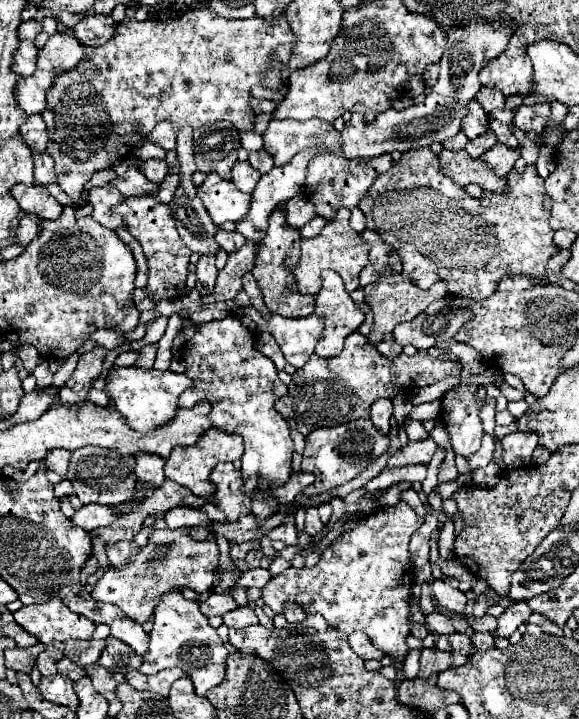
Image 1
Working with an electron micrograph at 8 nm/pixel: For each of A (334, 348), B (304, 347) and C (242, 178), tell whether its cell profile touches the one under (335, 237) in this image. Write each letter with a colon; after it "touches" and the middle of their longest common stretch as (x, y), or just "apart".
A: touches (337, 274)
B: apart
C: apart

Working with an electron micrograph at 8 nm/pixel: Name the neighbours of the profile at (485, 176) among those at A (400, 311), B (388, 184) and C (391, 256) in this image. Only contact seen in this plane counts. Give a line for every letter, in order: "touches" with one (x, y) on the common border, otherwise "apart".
A: apart
B: touches (447, 175)
C: apart

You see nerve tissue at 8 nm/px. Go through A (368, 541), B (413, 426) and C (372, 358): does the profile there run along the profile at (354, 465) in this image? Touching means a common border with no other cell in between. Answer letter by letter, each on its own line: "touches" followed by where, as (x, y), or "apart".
A: apart
B: apart
C: touches (337, 425)

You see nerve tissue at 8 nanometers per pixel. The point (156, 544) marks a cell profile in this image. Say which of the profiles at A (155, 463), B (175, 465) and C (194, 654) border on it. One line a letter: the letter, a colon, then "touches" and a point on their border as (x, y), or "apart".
A: apart
B: apart
C: touches (160, 600)

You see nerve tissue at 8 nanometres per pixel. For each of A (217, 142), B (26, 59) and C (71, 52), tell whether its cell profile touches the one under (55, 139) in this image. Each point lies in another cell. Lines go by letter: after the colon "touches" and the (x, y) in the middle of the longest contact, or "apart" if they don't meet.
A: touches (233, 126)
B: apart
C: touches (58, 76)

